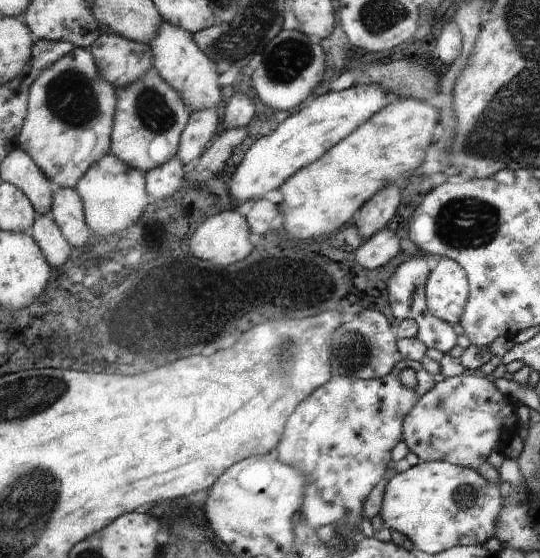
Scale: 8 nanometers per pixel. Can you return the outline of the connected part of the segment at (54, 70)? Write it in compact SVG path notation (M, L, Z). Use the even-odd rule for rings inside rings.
M76 47L34 81L30 89L28 117L22 135L18 137L20 149L28 151L58 187L76 189L90 167L100 163L112 151L118 101L118 89L98 67L94 51ZM86 131L96 131L98 147L92 151L90 159L78 161L78 139Z

